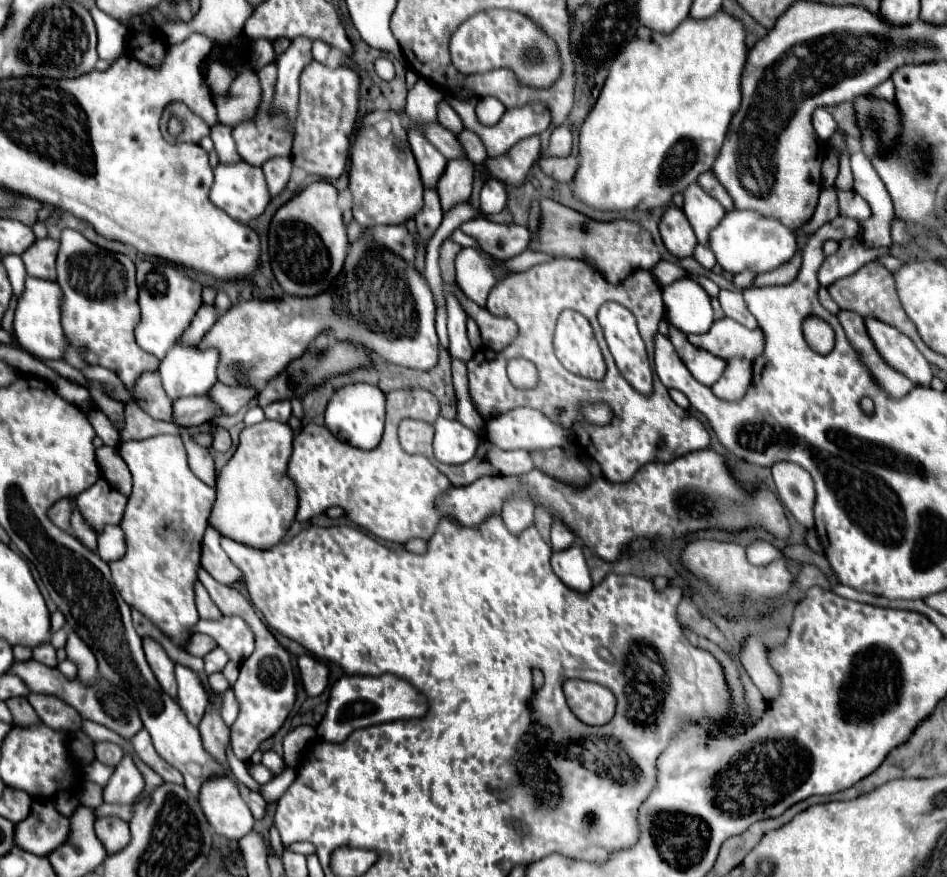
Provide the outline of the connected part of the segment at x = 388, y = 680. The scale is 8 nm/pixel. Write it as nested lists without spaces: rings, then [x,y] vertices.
[[[384,673],[378,677],[372,675],[344,675],[340,677],[332,689],[328,699],[328,709],[324,719],[320,721],[316,733],[322,741],[328,743],[342,743],[354,729],[362,729],[368,725],[380,725],[390,721],[406,721],[406,719],[420,719],[428,713],[426,697],[410,685],[406,679],[396,675]]]

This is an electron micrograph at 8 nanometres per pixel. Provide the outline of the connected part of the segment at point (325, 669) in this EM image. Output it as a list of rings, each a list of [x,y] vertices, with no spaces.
[[[304,653],[298,657],[298,669],[300,669],[300,677],[302,677],[308,697],[316,697],[324,693],[330,681],[330,667],[326,663]]]

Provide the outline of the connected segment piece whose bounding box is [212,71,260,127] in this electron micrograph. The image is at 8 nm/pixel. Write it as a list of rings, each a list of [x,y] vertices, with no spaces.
[[[254,73],[238,75],[226,97],[212,97],[218,123],[234,127],[242,123],[242,119],[250,119],[254,107],[258,107],[258,95],[258,79],[254,79]]]

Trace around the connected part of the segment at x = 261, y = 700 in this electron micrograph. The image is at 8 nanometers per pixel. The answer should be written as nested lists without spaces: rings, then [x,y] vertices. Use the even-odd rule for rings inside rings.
[[[202,567],[198,569],[198,581],[206,587],[212,601],[216,603],[216,607],[220,609],[223,615],[240,615],[242,619],[246,619],[246,623],[252,627],[252,631],[256,635],[256,649],[242,663],[240,677],[232,687],[234,693],[236,693],[236,699],[240,703],[240,715],[234,721],[234,725],[230,727],[230,741],[232,741],[234,755],[240,761],[246,763],[250,759],[250,755],[260,747],[260,743],[266,741],[268,737],[272,737],[284,725],[288,713],[294,707],[296,679],[294,679],[290,655],[276,641],[276,637],[268,631],[268,627],[262,623],[262,619],[256,613],[255,608],[252,607],[250,600],[240,591],[232,586],[222,585],[218,581],[214,581]],[[254,671],[256,671],[256,677],[254,677]]]

